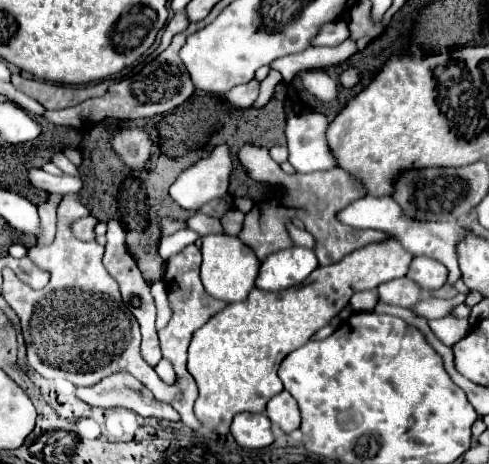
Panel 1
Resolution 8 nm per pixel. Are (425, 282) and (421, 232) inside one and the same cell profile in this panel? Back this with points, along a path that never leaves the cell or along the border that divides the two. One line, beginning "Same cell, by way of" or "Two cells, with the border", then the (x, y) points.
Two cells, with the border (414, 256), (432, 257), (433, 259), (436, 259), (437, 261), (443, 263), (443, 265), (447, 267), (449, 272), (446, 284)

